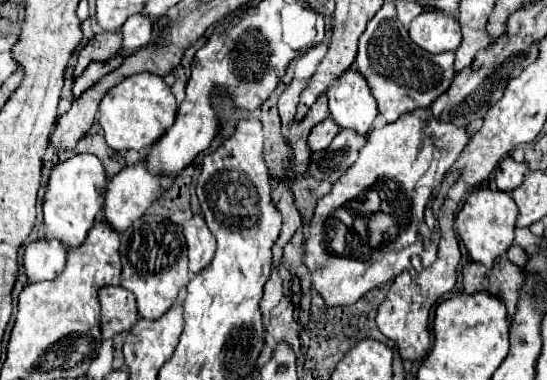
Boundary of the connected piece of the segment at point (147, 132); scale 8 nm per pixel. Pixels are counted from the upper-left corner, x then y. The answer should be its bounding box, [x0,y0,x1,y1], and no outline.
[99,74,177,150]

